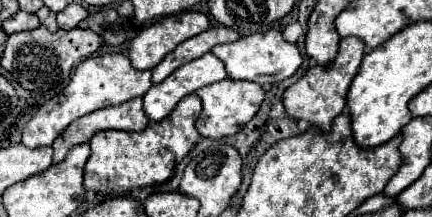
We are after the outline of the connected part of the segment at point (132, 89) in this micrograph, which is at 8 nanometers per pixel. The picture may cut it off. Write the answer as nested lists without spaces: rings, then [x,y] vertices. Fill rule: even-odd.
[[[121,53],[85,59],[75,67],[75,73],[73,73],[69,85],[59,95],[49,99],[33,115],[33,119],[25,125],[23,143],[31,149],[41,147],[41,145],[51,145],[71,121],[75,121],[87,113],[93,113],[93,111],[99,111],[105,107],[113,107],[113,105],[123,105],[125,101],[143,97],[151,89],[151,85],[153,85],[151,73],[141,73],[141,71],[133,69],[131,61]]]

